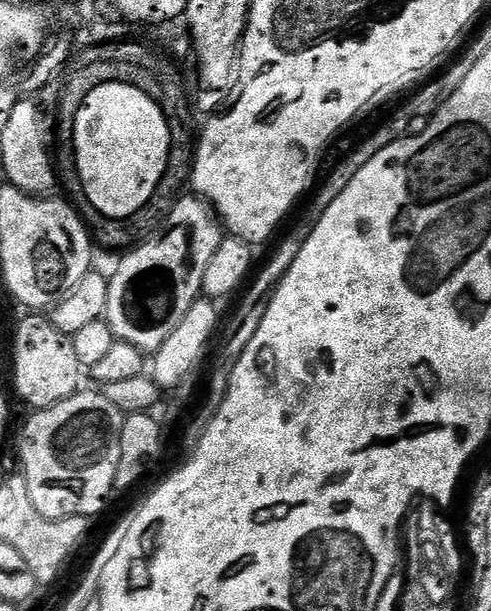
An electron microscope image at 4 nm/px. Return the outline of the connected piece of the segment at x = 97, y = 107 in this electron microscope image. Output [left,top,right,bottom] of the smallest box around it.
[75,81,171,223]

